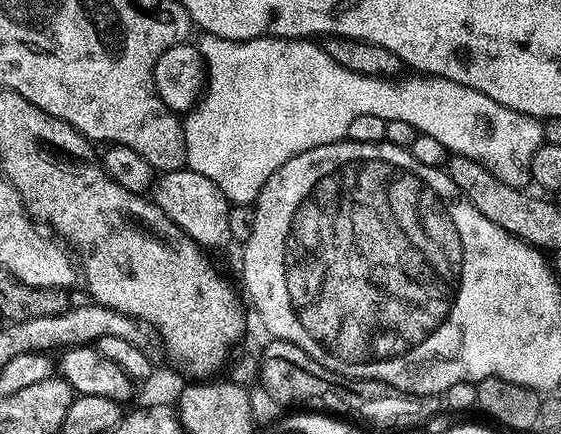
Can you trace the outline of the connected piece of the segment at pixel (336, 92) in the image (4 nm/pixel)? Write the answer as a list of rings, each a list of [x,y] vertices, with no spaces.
[[[202,33],[199,38],[197,38],[196,44],[202,56],[202,61],[206,65],[206,80],[200,100],[193,109],[185,114],[182,121],[182,134],[186,144],[186,165],[192,171],[204,175],[204,179],[212,179],[212,183],[216,183],[216,187],[220,187],[222,194],[234,205],[253,206],[257,202],[264,183],[268,183],[272,171],[284,167],[284,163],[288,163],[288,159],[292,159],[297,153],[312,151],[312,147],[320,147],[343,140],[348,131],[348,126],[352,124],[352,119],[356,119],[360,115],[377,115],[378,118],[384,119],[386,122],[392,119],[401,119],[404,123],[412,123],[412,127],[416,127],[418,134],[432,135],[432,139],[440,139],[440,143],[451,154],[476,159],[485,169],[492,171],[492,175],[496,175],[496,179],[500,179],[517,189],[531,184],[530,164],[532,163],[532,155],[536,155],[536,151],[544,144],[542,139],[543,122],[539,118],[529,117],[520,111],[512,111],[512,107],[504,107],[504,103],[496,103],[496,99],[488,99],[488,95],[476,91],[472,87],[464,87],[455,81],[429,75],[418,75],[415,76],[416,79],[408,81],[406,81],[407,79],[384,81],[375,77],[356,75],[356,71],[348,71],[345,67],[340,67],[340,63],[336,63],[336,59],[332,59],[332,55],[328,55],[321,44],[310,39],[253,37],[251,41],[233,41],[232,39],[220,39],[211,33]]]

